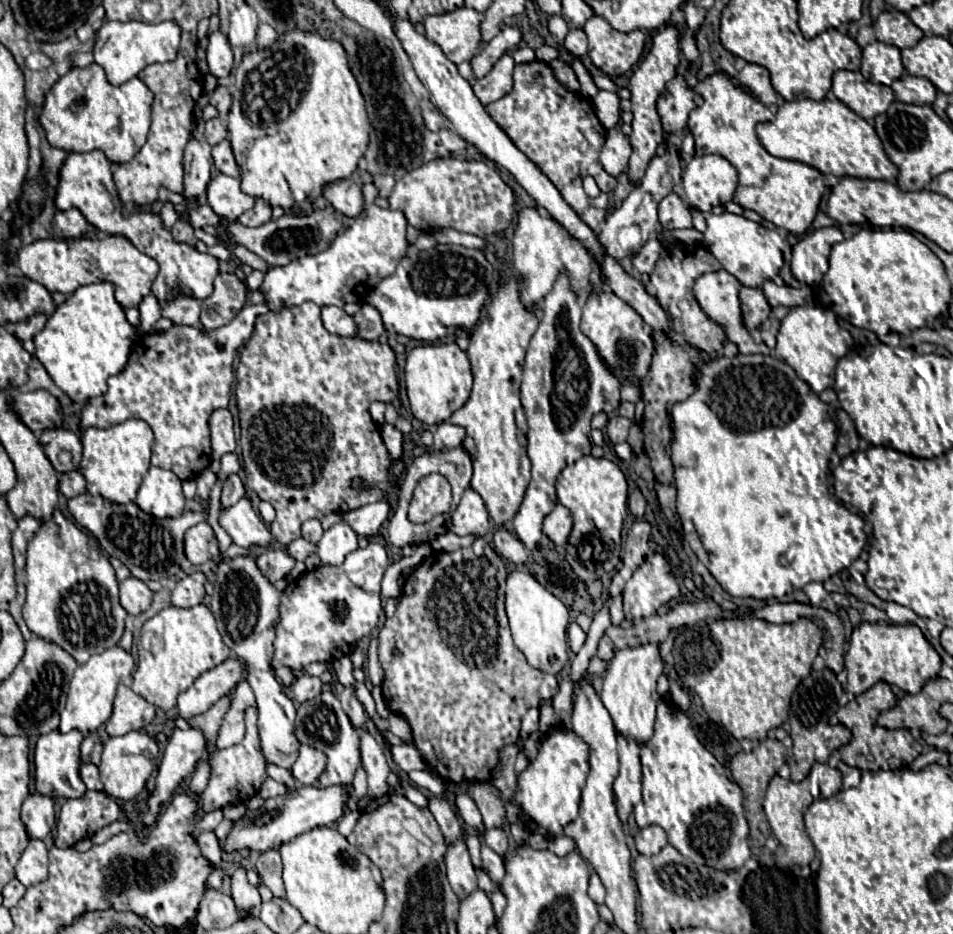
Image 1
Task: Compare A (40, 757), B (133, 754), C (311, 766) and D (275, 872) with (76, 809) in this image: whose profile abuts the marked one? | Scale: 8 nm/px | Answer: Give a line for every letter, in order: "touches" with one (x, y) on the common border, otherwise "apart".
A: touches (78, 797)
B: touches (111, 796)
C: apart
D: apart

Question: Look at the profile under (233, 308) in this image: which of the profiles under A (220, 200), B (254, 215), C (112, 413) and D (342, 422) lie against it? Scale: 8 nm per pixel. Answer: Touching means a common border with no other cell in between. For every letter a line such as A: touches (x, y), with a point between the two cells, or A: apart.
A: apart
B: apart
C: touches (229, 322)
D: apart

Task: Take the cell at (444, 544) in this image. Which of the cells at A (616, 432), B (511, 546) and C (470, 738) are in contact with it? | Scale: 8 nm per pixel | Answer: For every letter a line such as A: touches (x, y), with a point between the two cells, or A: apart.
A: apart
B: apart
C: touches (457, 549)

